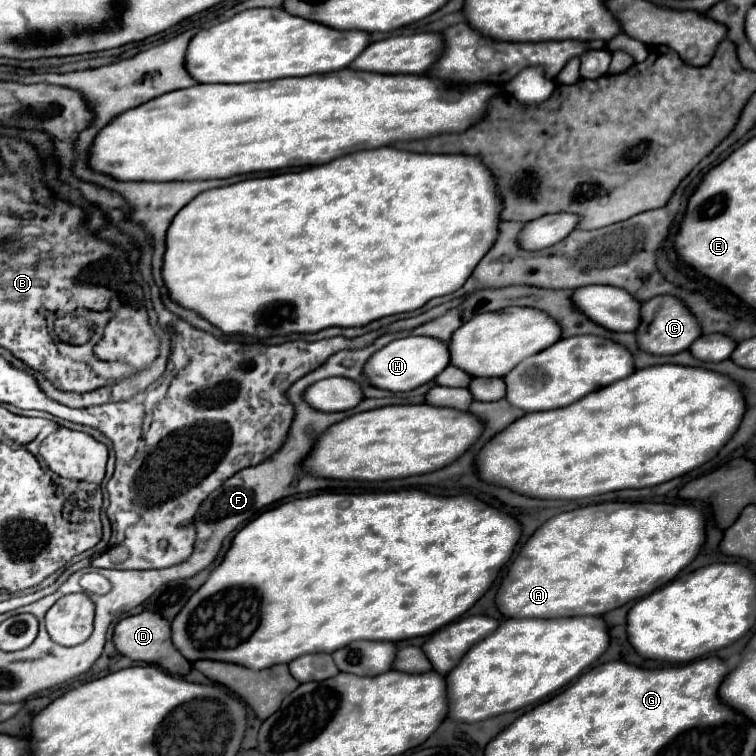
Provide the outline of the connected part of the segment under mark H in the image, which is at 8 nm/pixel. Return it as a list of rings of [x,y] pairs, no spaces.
[[[402,337],[392,343],[388,343],[384,349],[374,353],[372,359],[364,365],[364,373],[370,379],[372,385],[380,389],[390,389],[390,391],[410,391],[416,389],[434,377],[438,377],[450,363],[450,349],[448,343],[436,337]]]

